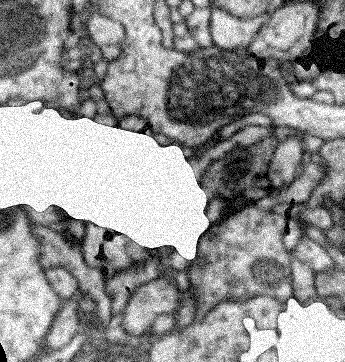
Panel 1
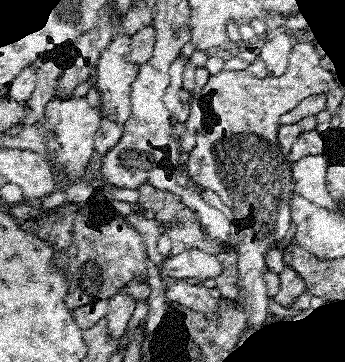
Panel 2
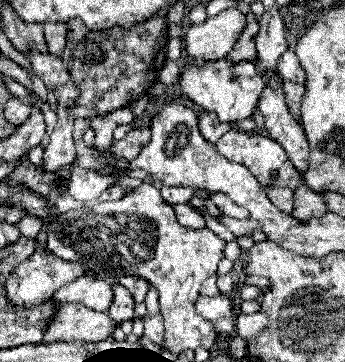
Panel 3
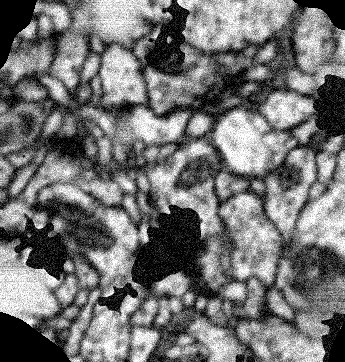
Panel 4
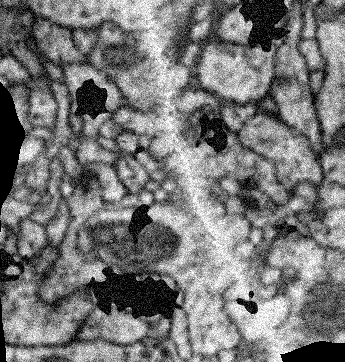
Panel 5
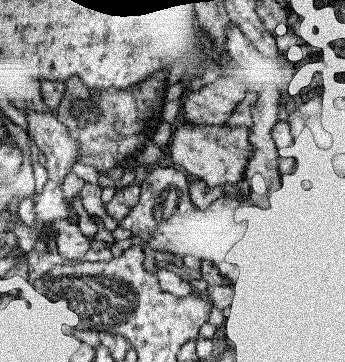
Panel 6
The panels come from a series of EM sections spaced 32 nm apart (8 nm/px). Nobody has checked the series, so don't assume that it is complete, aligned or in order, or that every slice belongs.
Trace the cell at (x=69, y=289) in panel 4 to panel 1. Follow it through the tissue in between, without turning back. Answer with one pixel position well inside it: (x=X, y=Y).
(x=198, y=23)

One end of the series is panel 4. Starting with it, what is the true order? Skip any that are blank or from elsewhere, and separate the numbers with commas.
4, 5, 6, 3, 2, 1

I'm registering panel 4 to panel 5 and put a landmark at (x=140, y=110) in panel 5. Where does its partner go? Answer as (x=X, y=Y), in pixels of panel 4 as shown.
(x=150, y=114)

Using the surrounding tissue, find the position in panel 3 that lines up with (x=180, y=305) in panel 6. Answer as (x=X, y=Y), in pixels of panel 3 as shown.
(x=198, y=240)

